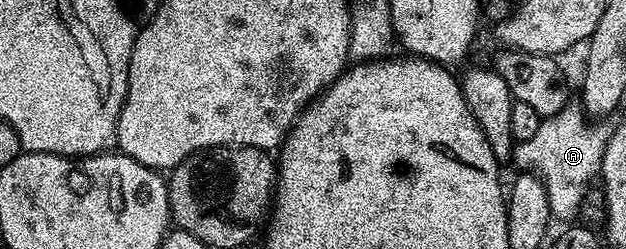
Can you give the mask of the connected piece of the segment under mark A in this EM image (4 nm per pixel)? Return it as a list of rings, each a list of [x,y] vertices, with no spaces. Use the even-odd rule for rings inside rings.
[[[567,105],[560,109],[560,113],[545,116],[535,135],[514,148],[513,162],[522,166],[519,168],[529,169],[542,180],[548,193],[550,214],[555,220],[573,220],[577,216],[587,191],[592,187],[590,179],[597,180],[602,170],[610,131],[593,127],[589,122],[593,123],[581,106]]]

